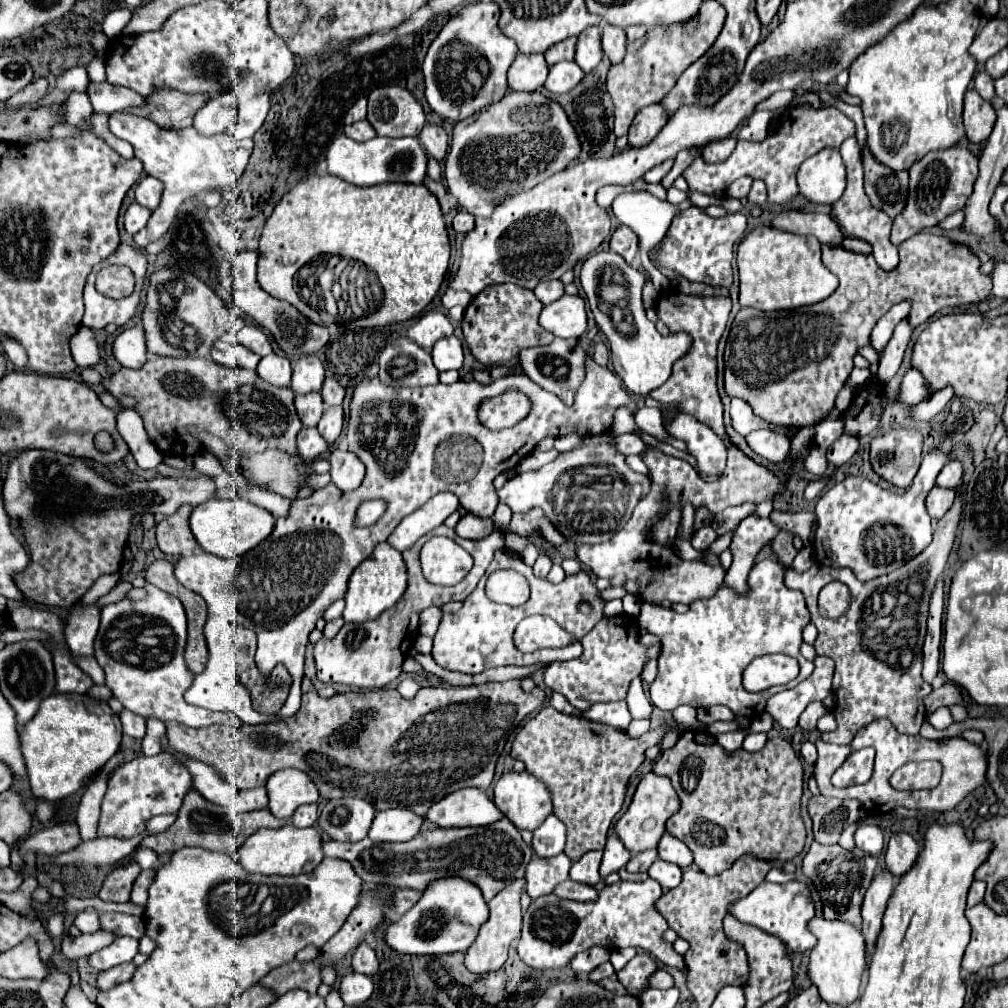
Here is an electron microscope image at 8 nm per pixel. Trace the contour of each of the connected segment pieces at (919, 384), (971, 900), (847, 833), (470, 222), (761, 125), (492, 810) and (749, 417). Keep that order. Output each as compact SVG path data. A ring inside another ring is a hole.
M911 369L903 383L901 383L901 401L907 405L917 405L921 401L929 401L931 399L931 389L927 389L927 381L923 381L923 375L917 373L917 369Z
M973 881L971 889L969 889L969 897L967 897L967 907L973 907L973 905L981 903L983 901L983 893L985 893L983 881Z
M856 821L855 823L849 825L849 827L846 827L845 829L843 829L843 832L838 841L838 844L847 851L850 851L851 849L855 847L853 835L859 824L861 823Z
M459 211L455 217L453 217L453 229L457 233L469 233L471 229L475 227L475 217L467 211Z
M785 109L775 111L755 111L749 121L739 129L737 139L747 139L747 141L763 141L768 135L769 121L782 114Z
M459 789L435 805L431 805L427 819L439 827L479 827L499 821L503 813L483 793L483 789Z
M731 399L729 417L731 417L731 427L741 435L749 435L753 429L767 429L767 427L775 429L775 425L769 425L763 419L759 421L759 417L753 417L751 407L739 399Z

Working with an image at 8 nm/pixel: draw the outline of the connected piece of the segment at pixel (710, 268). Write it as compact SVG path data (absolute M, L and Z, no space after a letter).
M689 207L681 211L679 217L673 219L667 237L661 241L661 251L657 255L657 261L667 269L675 269L681 277L689 281L731 287L733 247L741 239L741 235L745 235L745 229L747 229L747 219L741 213L715 219L705 215L705 211L699 207Z

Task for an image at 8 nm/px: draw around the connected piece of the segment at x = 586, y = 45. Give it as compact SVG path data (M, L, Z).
M587 27L579 39L577 39L577 51L575 51L575 63L589 73L591 69L595 69L595 65L599 65L603 57L603 49L601 49L601 29L599 27Z

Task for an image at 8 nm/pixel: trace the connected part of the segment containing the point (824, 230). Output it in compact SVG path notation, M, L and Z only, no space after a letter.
M779 213L779 222L772 222L771 226L799 235L815 235L821 243L831 247L843 247L845 241L843 229L823 213Z

